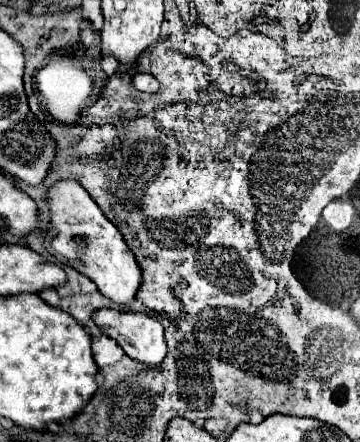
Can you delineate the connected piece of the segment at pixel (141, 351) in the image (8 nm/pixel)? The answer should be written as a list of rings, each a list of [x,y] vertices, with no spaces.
[[[101,308],[101,310],[93,312],[93,322],[99,326],[99,330],[105,336],[113,338],[125,350],[125,354],[129,358],[149,364],[149,366],[157,366],[163,362],[163,358],[167,354],[167,344],[163,338],[163,326],[155,318],[141,314],[141,312],[119,312],[119,310],[111,310],[111,308]]]

